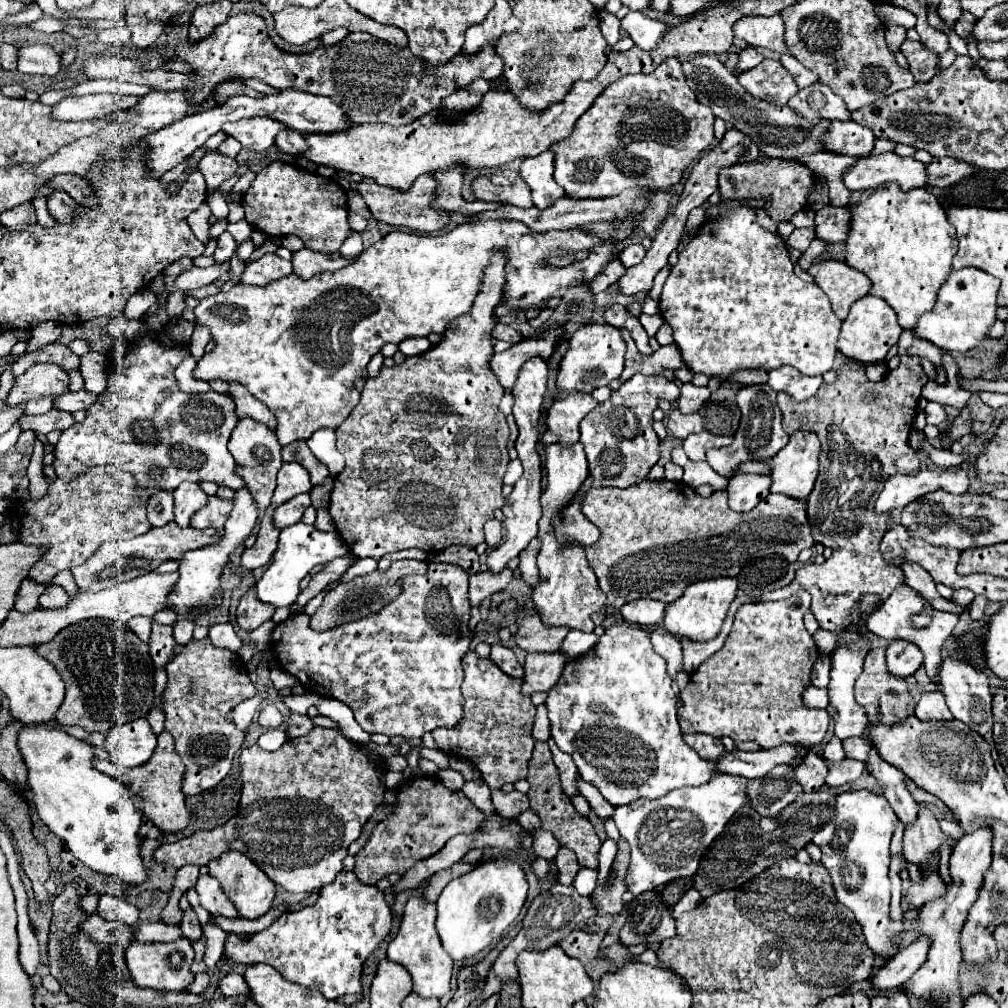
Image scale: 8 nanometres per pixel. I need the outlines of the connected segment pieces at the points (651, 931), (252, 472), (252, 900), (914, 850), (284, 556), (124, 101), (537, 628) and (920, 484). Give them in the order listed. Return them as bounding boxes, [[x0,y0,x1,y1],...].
[[620,891,676,947],[228,419,282,511],[208,851,276,919],[902,803,952,867],[256,529,348,607],[52,95,140,121],[514,615,568,653],[874,463,970,515]]

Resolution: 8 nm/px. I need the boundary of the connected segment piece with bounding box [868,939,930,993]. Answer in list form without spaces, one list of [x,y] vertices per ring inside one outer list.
[[[918,939],[912,945],[908,945],[906,949],[902,949],[900,953],[896,953],[896,957],[888,959],[878,969],[878,973],[868,979],[874,993],[898,989],[900,983],[906,983],[908,977],[912,977],[916,973],[916,967],[920,967],[926,961],[928,947],[930,947],[928,939]]]

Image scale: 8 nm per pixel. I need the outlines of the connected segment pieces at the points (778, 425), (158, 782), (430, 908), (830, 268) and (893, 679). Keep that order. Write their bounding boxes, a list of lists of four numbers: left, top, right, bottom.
[[708,385,788,477],[92,731,188,831],[388,897,452,997],[808,259,872,319],[854,647,916,727]]

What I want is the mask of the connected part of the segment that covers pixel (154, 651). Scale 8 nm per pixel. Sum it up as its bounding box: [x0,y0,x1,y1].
[148,623,174,667]

